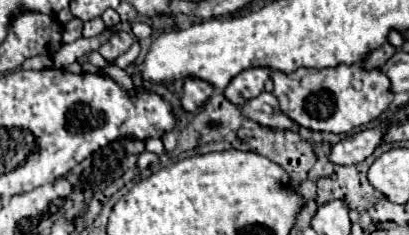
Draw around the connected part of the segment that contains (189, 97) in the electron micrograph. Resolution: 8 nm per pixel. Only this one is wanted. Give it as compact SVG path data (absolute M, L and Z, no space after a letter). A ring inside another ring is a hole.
M189 78L185 80L185 88L183 88L183 98L181 98L181 106L187 112L195 112L197 108L201 108L207 98L213 94L213 86L209 82L203 80L195 80Z

